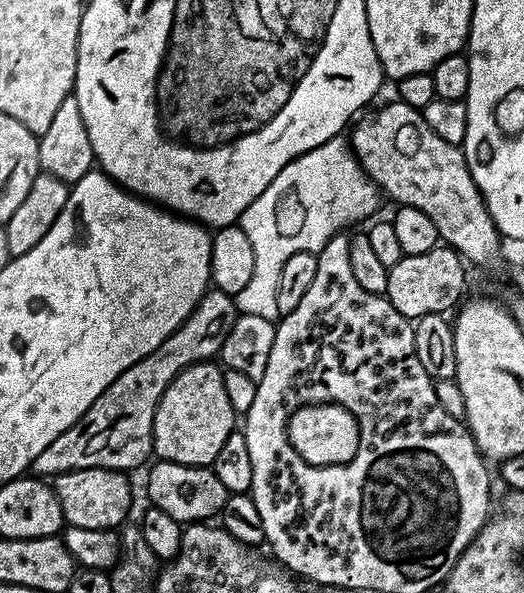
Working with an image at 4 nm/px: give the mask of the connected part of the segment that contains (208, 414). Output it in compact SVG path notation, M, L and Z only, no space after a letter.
M214 362L193 364L176 374L168 390L164 390L154 419L153 455L158 460L188 466L213 465L224 442L228 442L230 435L236 431L236 414L224 391L222 373L223 369Z

